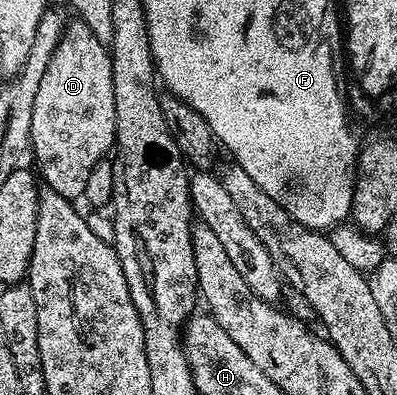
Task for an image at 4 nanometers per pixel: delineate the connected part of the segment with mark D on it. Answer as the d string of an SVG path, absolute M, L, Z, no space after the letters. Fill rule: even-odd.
M71 22L66 25L47 73L41 80L36 101L33 102L30 146L34 163L39 163L37 172L42 183L72 202L82 197L93 166L97 166L97 162L101 162L116 147L111 53L98 38L91 35L90 29L76 24Z

